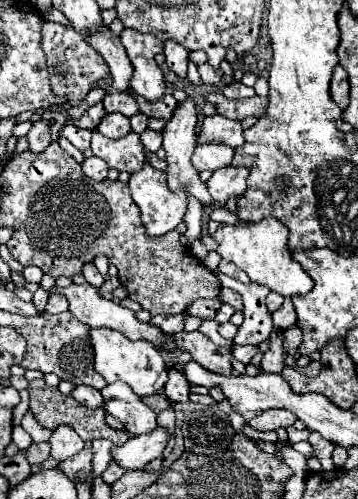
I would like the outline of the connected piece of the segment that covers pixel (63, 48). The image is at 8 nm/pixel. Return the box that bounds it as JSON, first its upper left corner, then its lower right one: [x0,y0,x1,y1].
[41,21,109,107]

